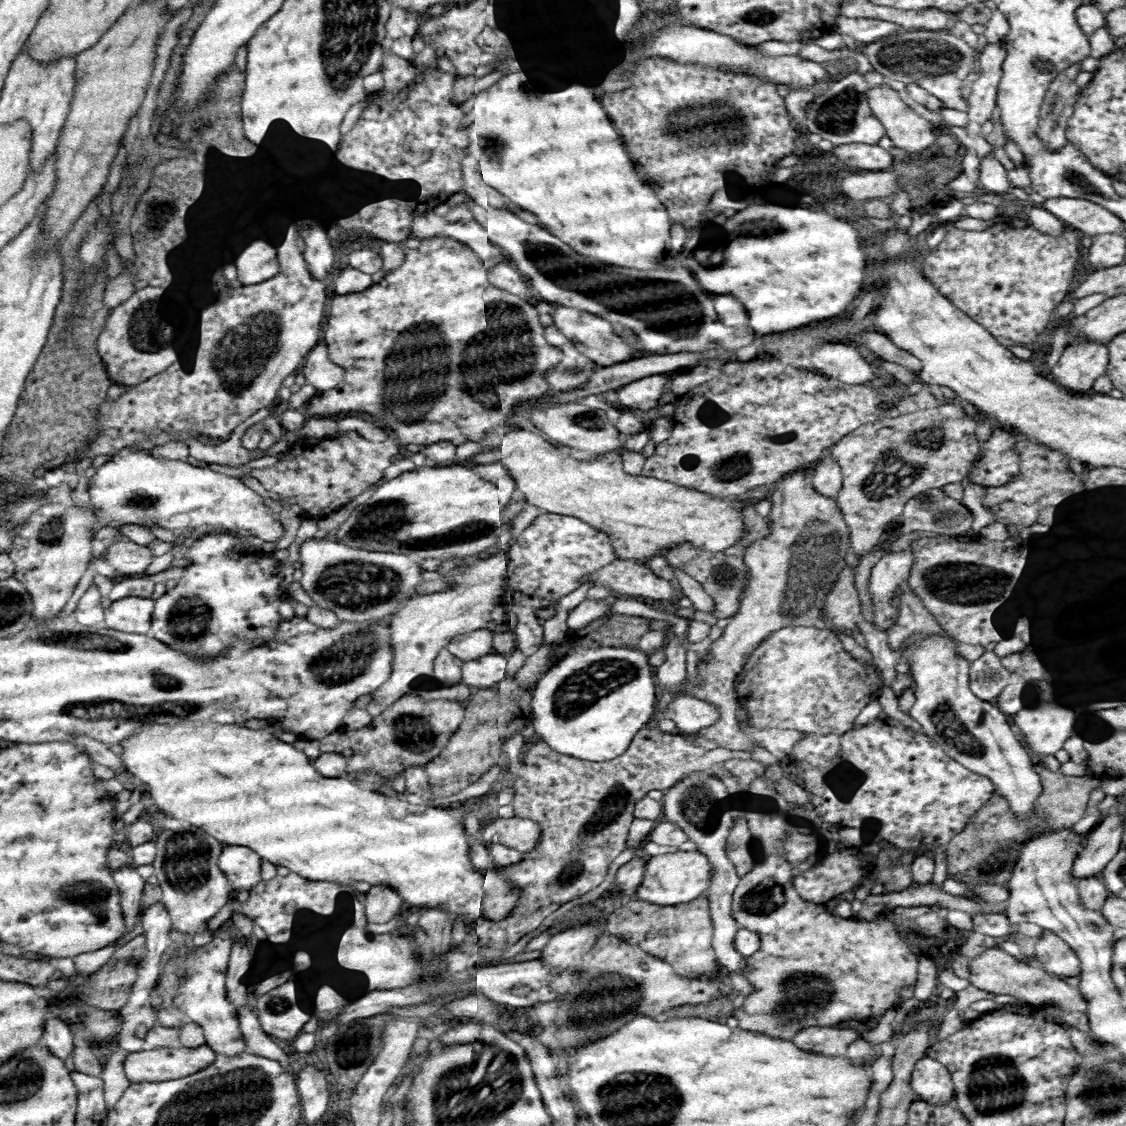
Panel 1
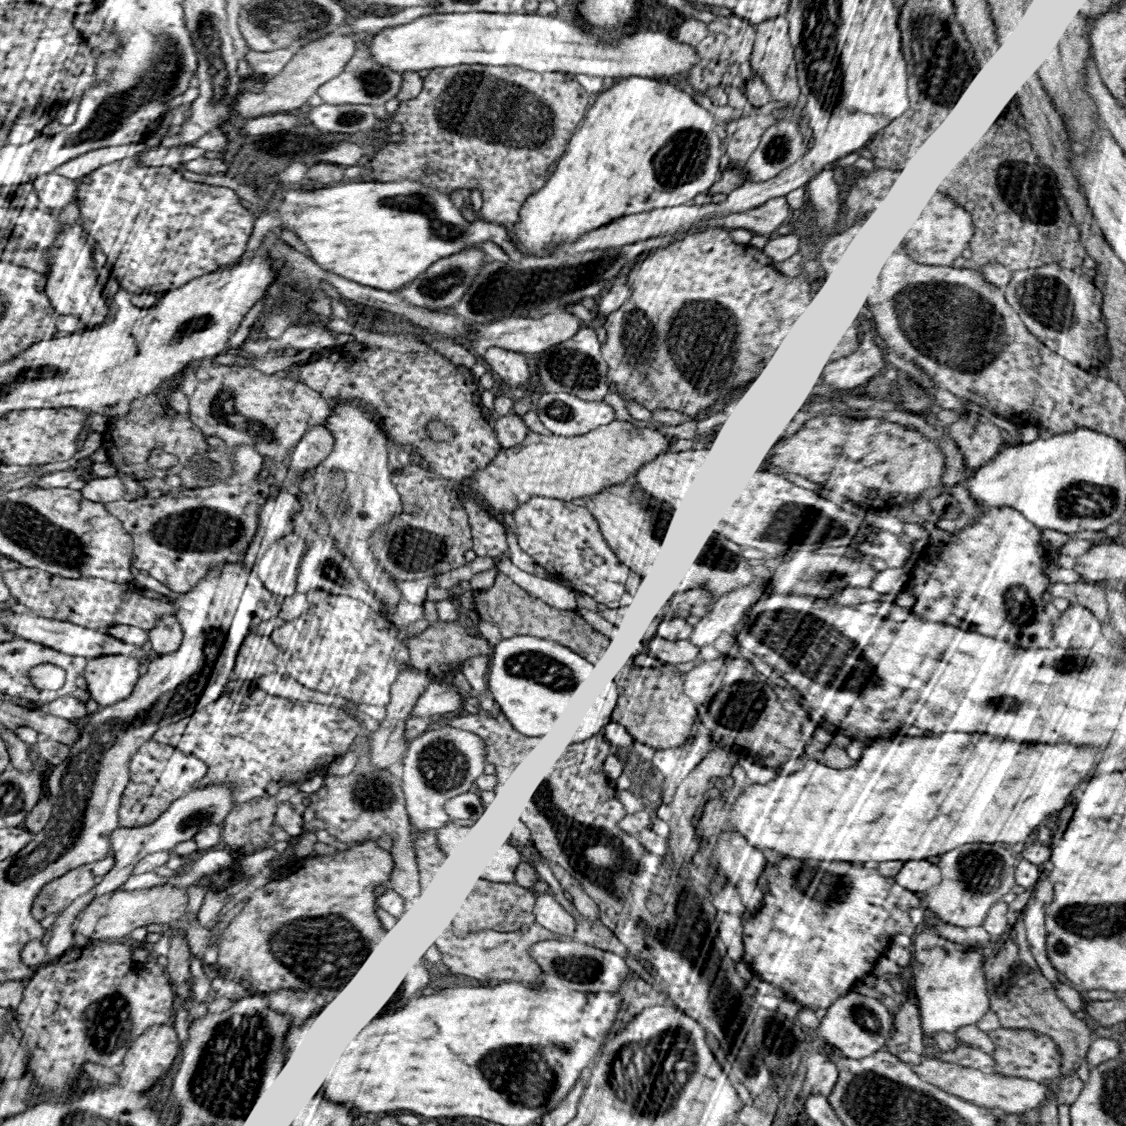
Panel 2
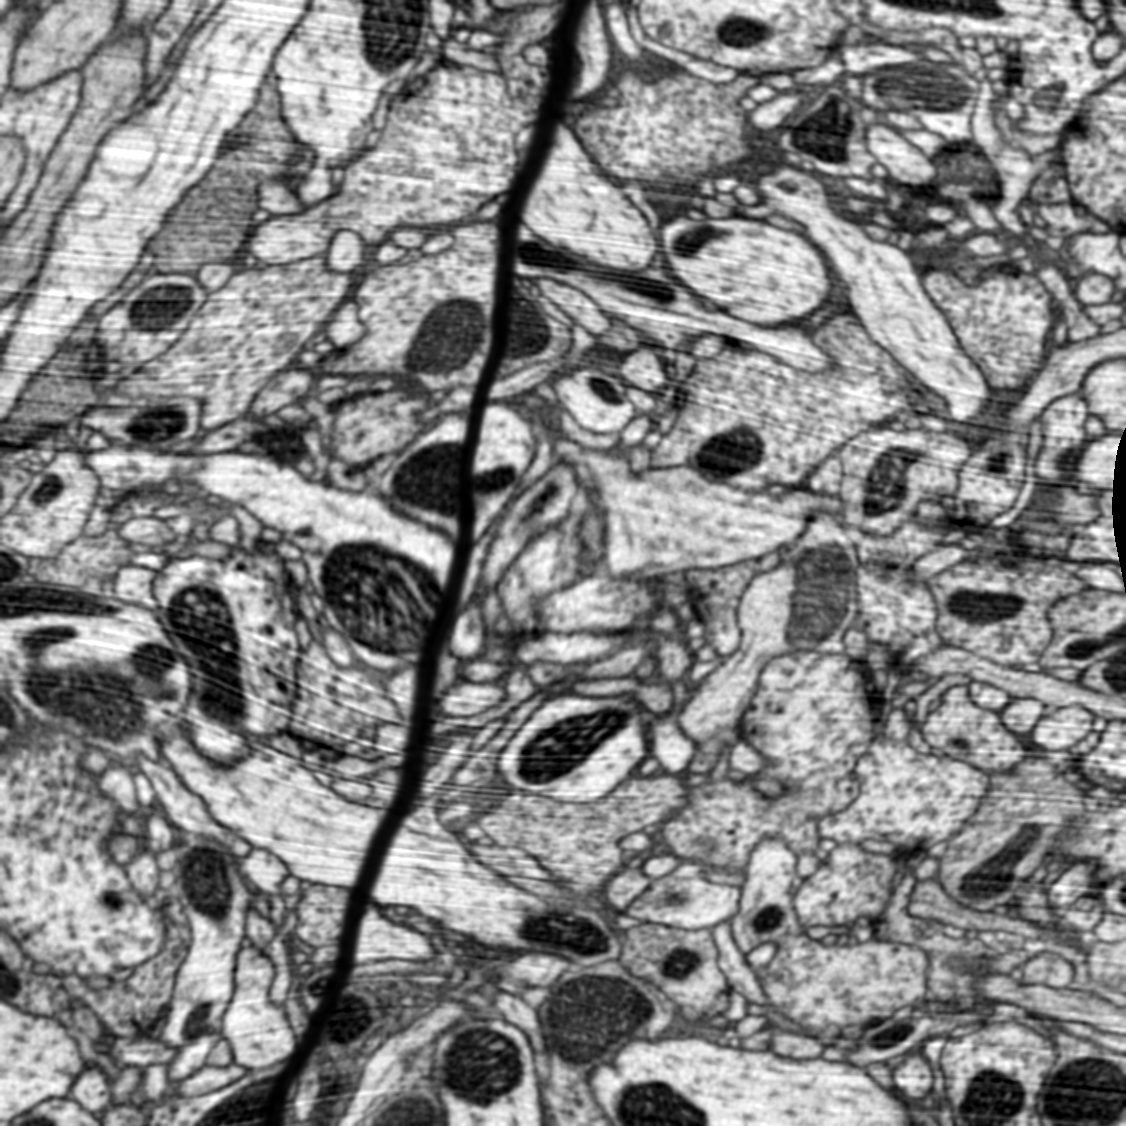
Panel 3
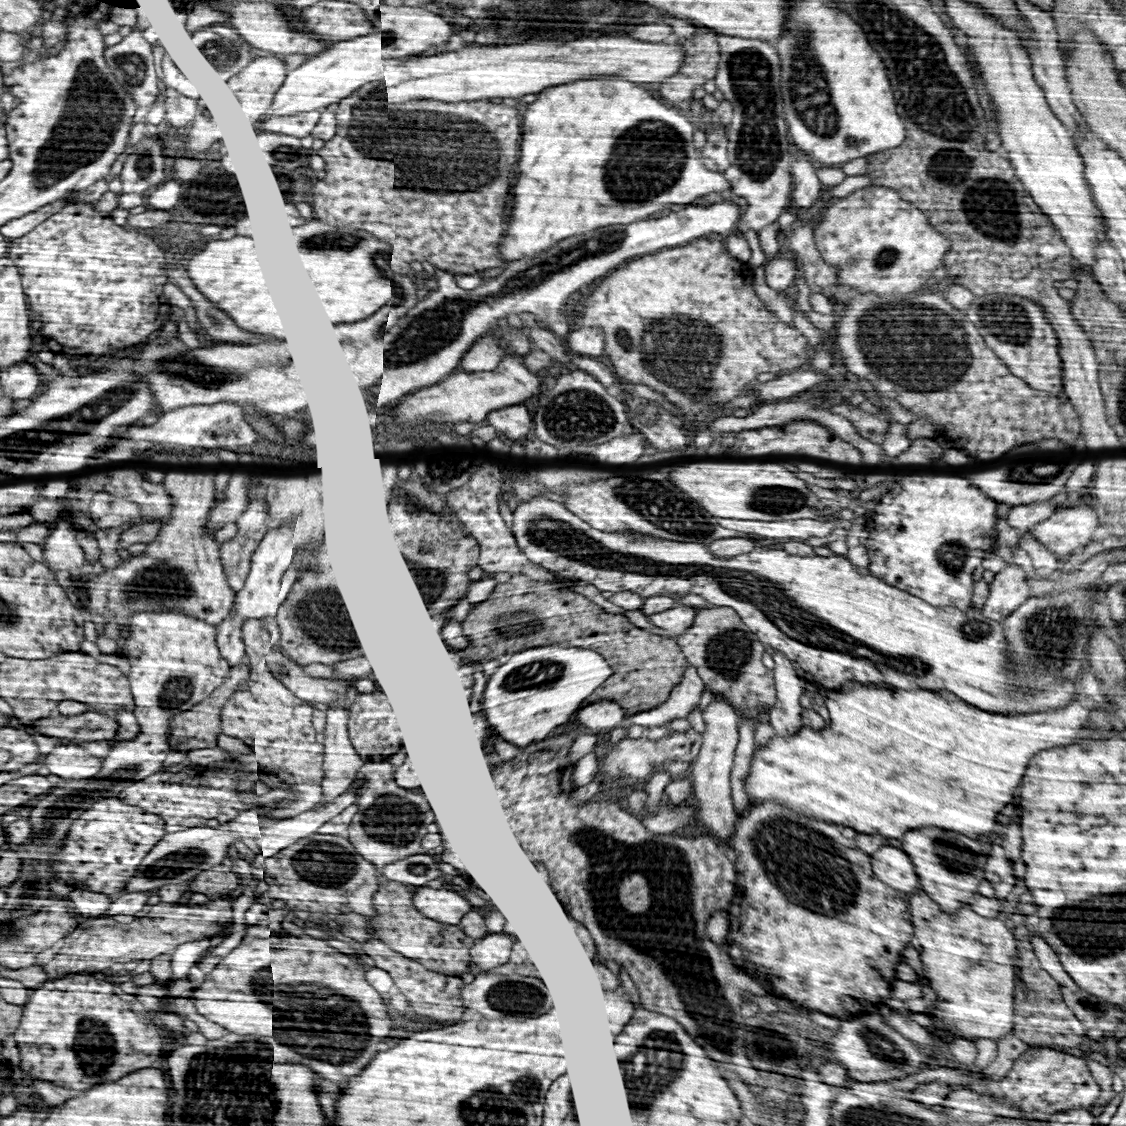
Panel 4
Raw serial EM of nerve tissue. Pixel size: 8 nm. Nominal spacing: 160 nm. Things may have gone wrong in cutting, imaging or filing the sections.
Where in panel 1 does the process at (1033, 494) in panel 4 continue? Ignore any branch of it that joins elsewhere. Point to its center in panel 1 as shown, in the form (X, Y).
(137, 487)

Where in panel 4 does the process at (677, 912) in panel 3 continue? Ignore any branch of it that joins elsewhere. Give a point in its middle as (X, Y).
(447, 906)

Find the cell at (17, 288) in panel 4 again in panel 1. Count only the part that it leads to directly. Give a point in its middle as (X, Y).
(1081, 361)

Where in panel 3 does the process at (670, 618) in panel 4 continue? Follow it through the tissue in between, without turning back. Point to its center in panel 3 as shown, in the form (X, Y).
(463, 701)

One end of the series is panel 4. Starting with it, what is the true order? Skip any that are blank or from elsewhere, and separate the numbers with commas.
4, 2, 1, 3

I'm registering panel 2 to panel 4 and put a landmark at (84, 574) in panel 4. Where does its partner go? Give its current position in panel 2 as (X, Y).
(136, 511)

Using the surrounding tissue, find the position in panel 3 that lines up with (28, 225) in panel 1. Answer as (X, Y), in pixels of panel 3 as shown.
(31, 213)

